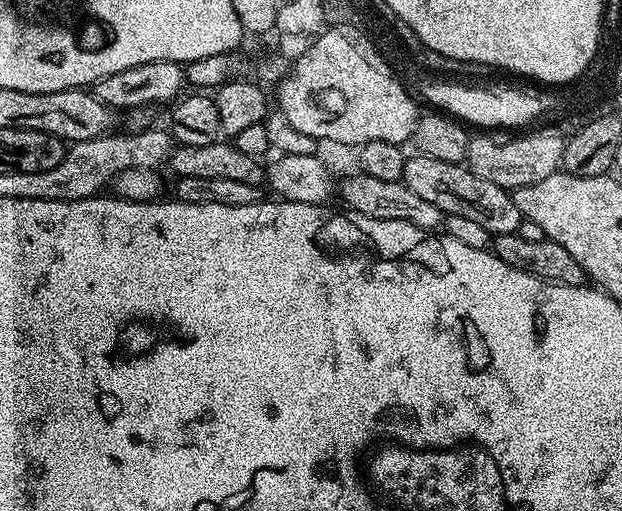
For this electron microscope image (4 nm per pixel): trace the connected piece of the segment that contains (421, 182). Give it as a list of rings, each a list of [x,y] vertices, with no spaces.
[[[414,153],[406,160],[401,182],[406,183],[408,189],[412,189],[412,193],[416,193],[423,201],[436,205],[443,216],[468,217],[476,221],[476,225],[480,225],[480,229],[487,231],[491,237],[515,234],[524,218],[520,209],[516,209],[514,196],[507,188],[476,177],[462,163],[436,161],[436,157]]]

